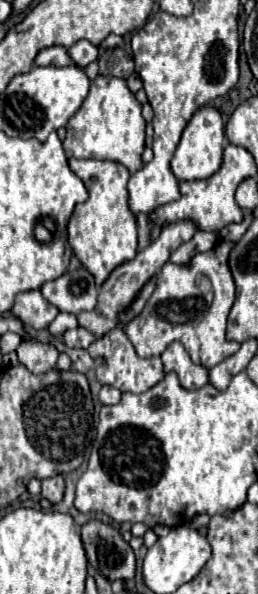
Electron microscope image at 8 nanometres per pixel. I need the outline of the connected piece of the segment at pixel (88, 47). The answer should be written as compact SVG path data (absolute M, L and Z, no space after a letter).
M80 40L80 42L76 42L74 46L68 48L68 56L76 66L84 68L98 58L98 48L94 44L90 44L88 40Z

